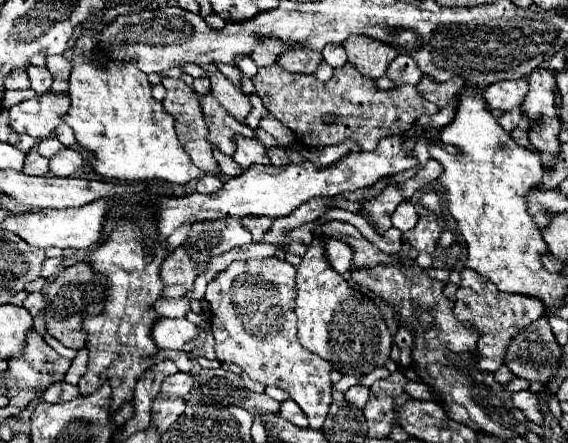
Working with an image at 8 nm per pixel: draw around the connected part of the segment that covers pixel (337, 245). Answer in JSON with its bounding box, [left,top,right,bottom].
[325,237,353,273]

